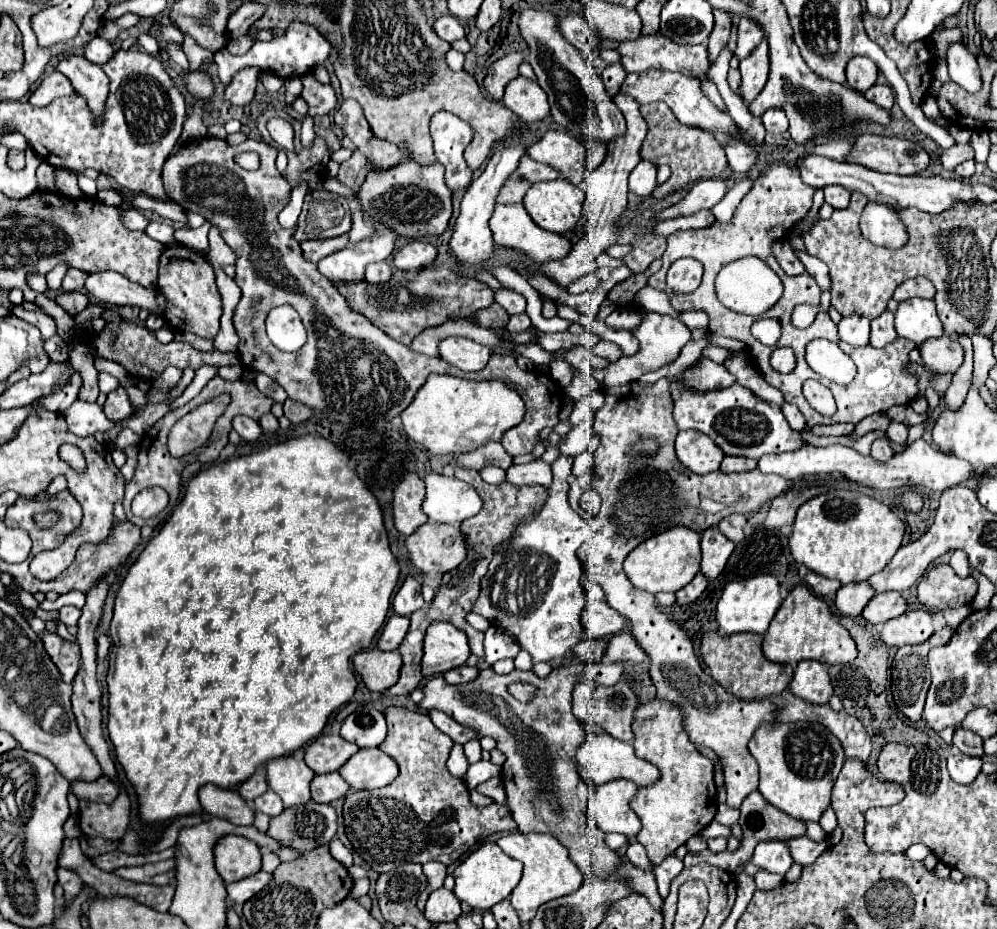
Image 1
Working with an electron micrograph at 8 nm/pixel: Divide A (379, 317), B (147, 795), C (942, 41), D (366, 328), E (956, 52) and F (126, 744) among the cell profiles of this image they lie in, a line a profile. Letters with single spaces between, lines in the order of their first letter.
A
B F
C
D
E

